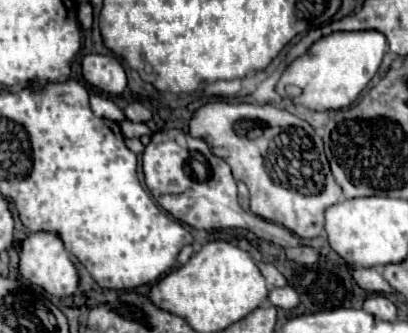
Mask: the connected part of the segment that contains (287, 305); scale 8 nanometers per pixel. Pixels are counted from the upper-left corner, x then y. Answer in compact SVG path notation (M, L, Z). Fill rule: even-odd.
M283 287L283 289L271 289L269 303L281 309L295 309L301 303L301 299L293 287Z

